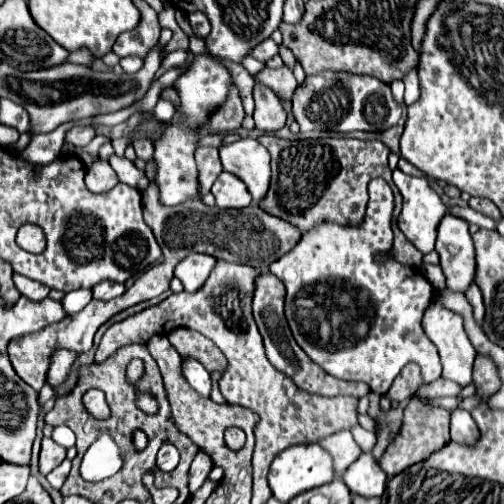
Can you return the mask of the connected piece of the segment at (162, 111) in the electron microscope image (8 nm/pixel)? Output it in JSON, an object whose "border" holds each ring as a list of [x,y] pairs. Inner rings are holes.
{"border":[[[158,99],[156,107],[154,107],[154,113],[156,113],[156,117],[158,117],[160,121],[170,121],[172,115],[174,115],[174,107],[168,105],[168,103],[170,103],[168,99]]]}

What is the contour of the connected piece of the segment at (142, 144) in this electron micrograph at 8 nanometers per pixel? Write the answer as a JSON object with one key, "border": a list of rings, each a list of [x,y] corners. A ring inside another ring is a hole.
{"border":[[[140,139],[134,143],[134,151],[138,155],[138,159],[142,161],[150,161],[152,159],[152,153],[154,153],[154,147],[152,147],[152,141],[148,139]]]}

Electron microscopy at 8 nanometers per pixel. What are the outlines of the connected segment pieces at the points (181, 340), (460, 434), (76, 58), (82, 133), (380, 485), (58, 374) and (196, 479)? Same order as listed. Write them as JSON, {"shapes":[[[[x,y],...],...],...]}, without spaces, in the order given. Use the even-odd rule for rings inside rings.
{"shapes":[[[[176,329],[170,333],[170,343],[178,349],[180,355],[192,355],[200,359],[200,363],[208,371],[224,371],[226,369],[226,357],[222,351],[204,335],[190,331],[190,329]]],[[[454,409],[450,413],[450,439],[464,443],[464,445],[474,445],[474,441],[478,441],[478,437],[480,437],[480,431],[478,431],[474,419],[470,417],[470,413]]],[[[76,49],[76,53],[70,53],[66,61],[68,63],[76,63],[76,65],[88,65],[88,67],[92,67],[94,57],[92,57],[92,53],[88,53],[88,49]]],[[[78,125],[66,133],[66,141],[76,147],[86,147],[96,137],[96,129],[92,125]]],[[[362,453],[342,477],[350,493],[362,497],[382,497],[386,489],[386,479],[386,473],[378,467],[376,459],[370,453]]],[[[60,349],[60,351],[54,353],[52,365],[50,365],[50,371],[48,371],[48,383],[52,387],[58,387],[66,379],[66,375],[68,375],[70,367],[74,365],[76,357],[78,357],[76,353],[70,353],[66,349]]],[[[199,451],[189,469],[189,490],[193,494],[204,483],[211,471],[211,459],[203,451]]]]}

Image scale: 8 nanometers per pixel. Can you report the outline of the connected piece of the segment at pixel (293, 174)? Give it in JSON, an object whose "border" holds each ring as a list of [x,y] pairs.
{"border":[[[262,135],[258,141],[272,155],[272,177],[264,201],[258,203],[270,215],[282,217],[296,225],[302,233],[310,231],[322,221],[334,221],[340,225],[360,225],[366,203],[368,183],[374,177],[384,177],[392,185],[392,171],[388,169],[388,147],[380,141],[358,139],[306,139],[288,141],[276,135]]]}

